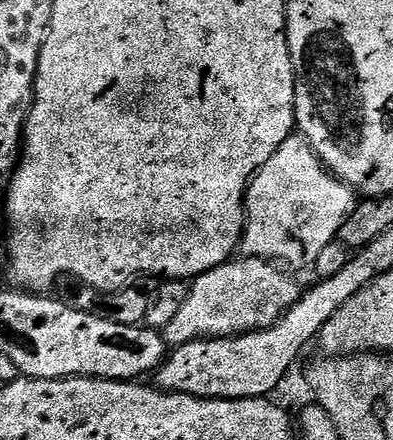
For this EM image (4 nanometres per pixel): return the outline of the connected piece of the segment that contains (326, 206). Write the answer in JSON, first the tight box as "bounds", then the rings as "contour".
{"bounds":[242,136,358,264],"contour":[[[293,136],[286,140],[286,144],[282,144],[282,148],[278,148],[278,152],[274,152],[274,156],[270,156],[270,160],[266,160],[266,164],[256,177],[253,178],[252,183],[248,186],[248,195],[244,198],[244,237],[242,239],[243,249],[247,251],[251,257],[254,258],[267,258],[275,260],[280,264],[288,264],[284,262],[306,262],[312,264],[318,260],[318,254],[322,252],[322,248],[326,248],[326,244],[337,241],[342,224],[346,220],[346,216],[350,216],[352,209],[356,207],[358,195],[347,182],[336,177],[327,166],[321,162],[320,158],[312,147],[308,145],[307,140],[303,136]]]}

